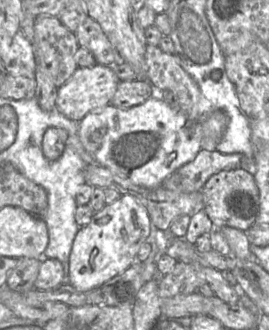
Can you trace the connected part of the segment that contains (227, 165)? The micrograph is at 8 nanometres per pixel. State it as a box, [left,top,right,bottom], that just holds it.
[176,149,245,193]

